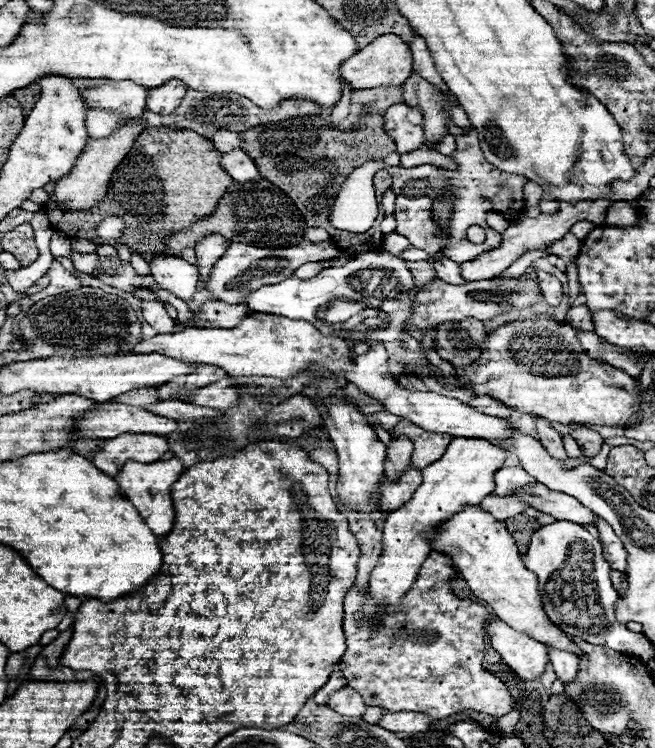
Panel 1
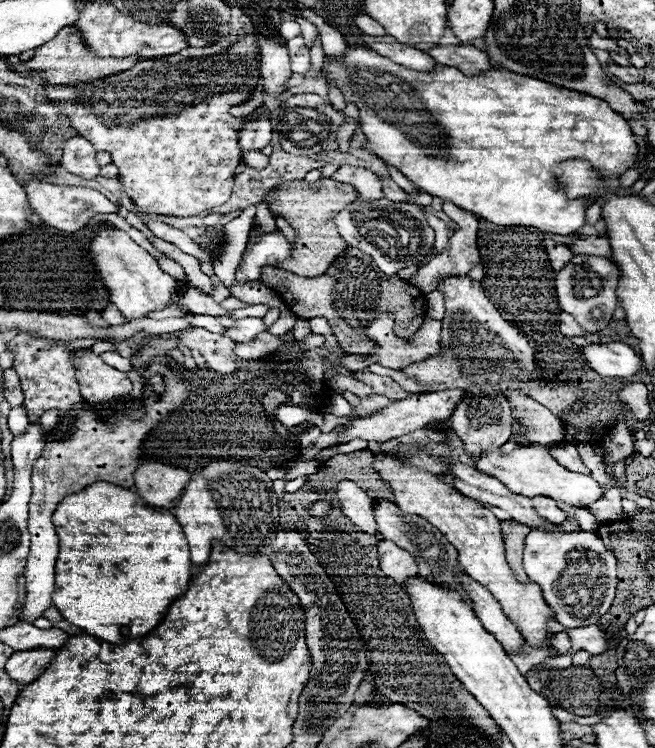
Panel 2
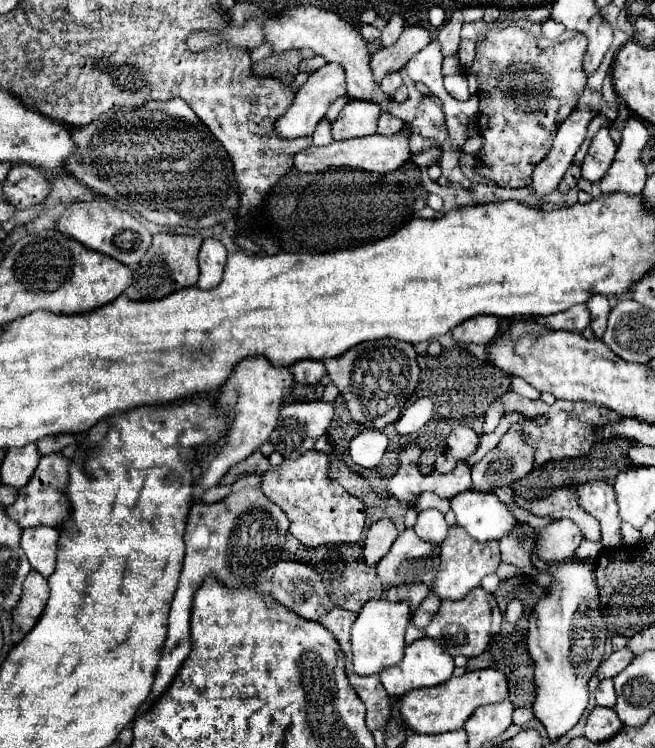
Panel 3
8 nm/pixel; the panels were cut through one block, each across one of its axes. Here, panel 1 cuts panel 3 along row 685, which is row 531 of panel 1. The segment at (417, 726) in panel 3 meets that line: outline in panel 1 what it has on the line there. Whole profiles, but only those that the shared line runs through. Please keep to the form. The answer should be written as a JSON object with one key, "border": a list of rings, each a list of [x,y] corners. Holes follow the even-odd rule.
{"border":[[[480,506],[464,508],[460,516],[454,516],[452,520],[448,520],[448,524],[444,524],[444,528],[440,528],[440,536],[436,536],[434,550],[452,558],[454,566],[460,570],[470,590],[486,604],[490,604],[492,614],[496,614],[502,622],[546,646],[580,654],[578,644],[548,620],[542,596],[538,592],[536,574],[528,572],[528,568],[524,566],[504,522],[492,518]]]}

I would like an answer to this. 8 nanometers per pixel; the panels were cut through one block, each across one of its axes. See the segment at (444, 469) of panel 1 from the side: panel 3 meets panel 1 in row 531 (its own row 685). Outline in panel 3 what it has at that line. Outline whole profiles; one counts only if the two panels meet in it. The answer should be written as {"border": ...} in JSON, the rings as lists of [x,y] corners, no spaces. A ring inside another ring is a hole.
{"border":[[[424,636],[424,638],[408,644],[404,650],[402,662],[384,670],[384,674],[380,674],[380,678],[382,678],[382,686],[386,688],[386,692],[392,698],[398,698],[400,694],[406,694],[408,690],[414,690],[414,688],[438,686],[438,684],[446,682],[452,676],[452,672],[454,672],[454,658],[440,646],[440,642],[434,642],[432,638]]]}

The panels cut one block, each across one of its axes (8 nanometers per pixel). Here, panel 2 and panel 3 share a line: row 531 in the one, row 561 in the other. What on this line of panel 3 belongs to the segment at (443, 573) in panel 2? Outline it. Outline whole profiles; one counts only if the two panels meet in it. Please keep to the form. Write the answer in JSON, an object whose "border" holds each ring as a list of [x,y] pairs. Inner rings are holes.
{"border":[[[406,528],[392,544],[390,552],[376,564],[382,590],[390,590],[400,584],[424,582],[430,586],[436,576],[438,554],[436,546],[416,536],[412,528]]]}

